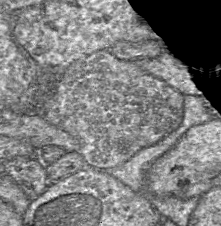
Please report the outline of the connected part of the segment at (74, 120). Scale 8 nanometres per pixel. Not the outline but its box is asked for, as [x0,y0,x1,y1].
[34,50,184,169]

